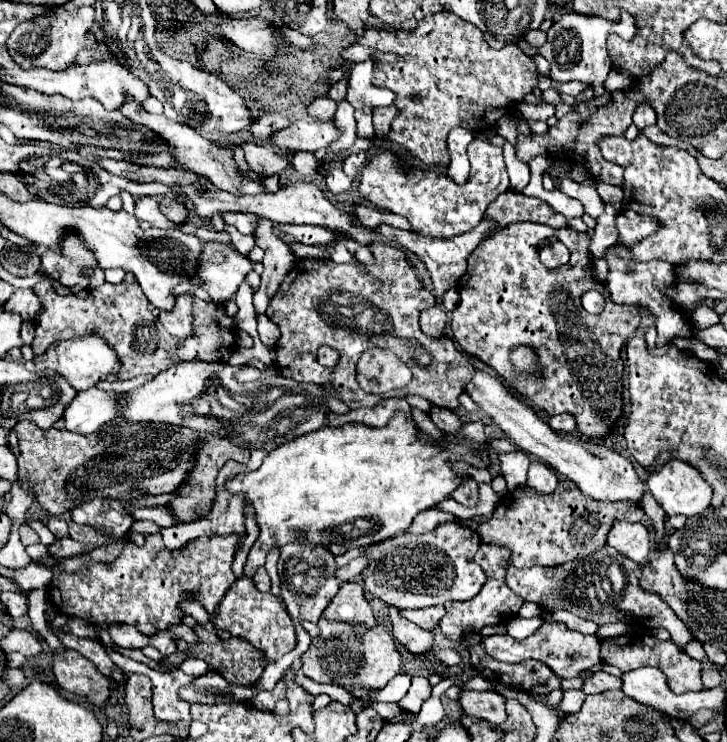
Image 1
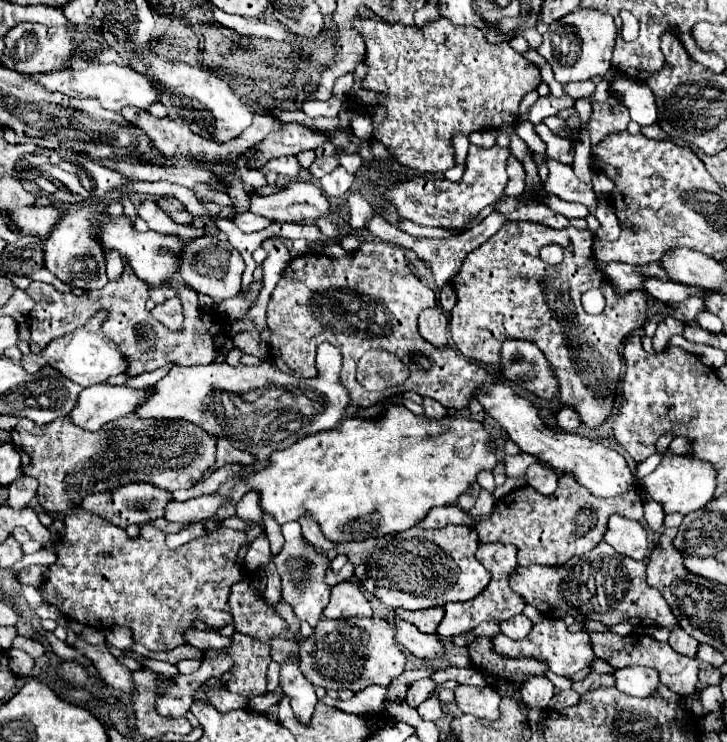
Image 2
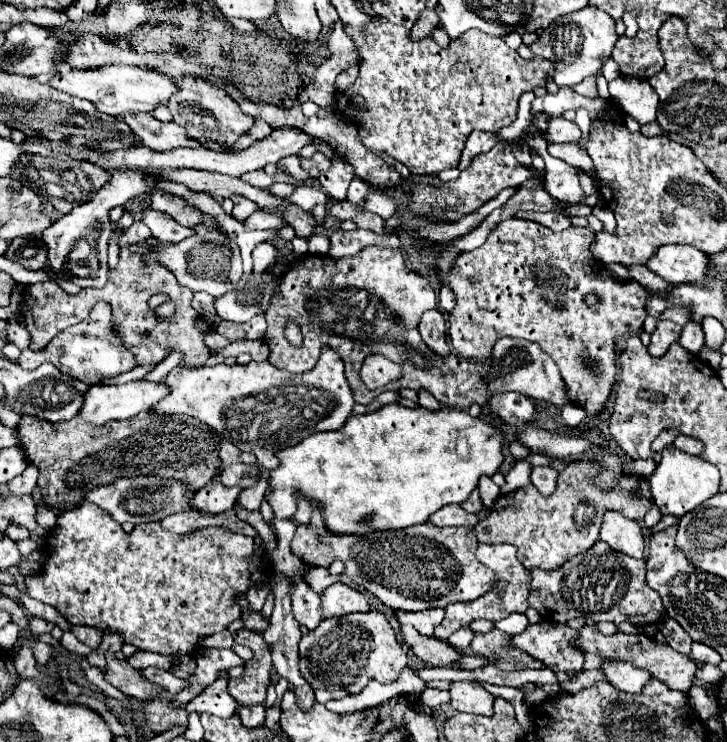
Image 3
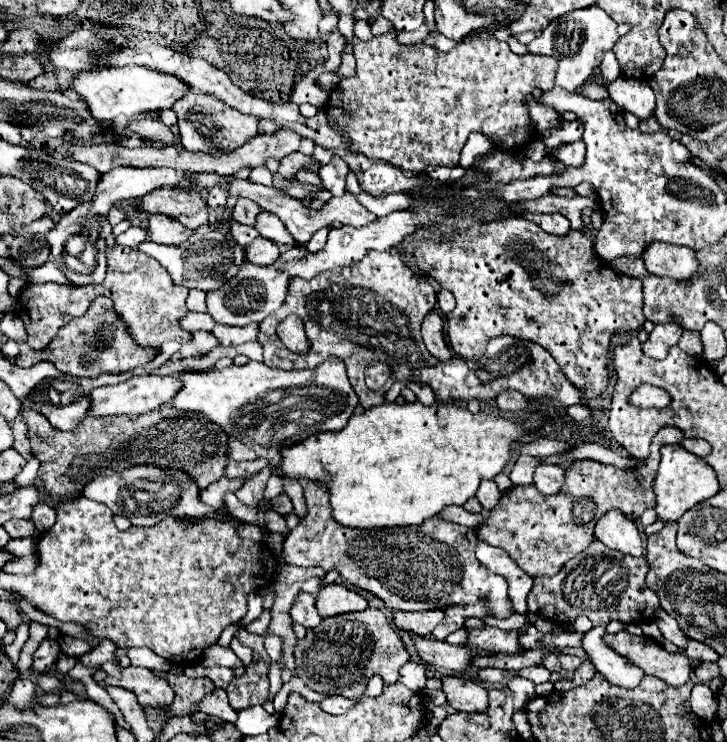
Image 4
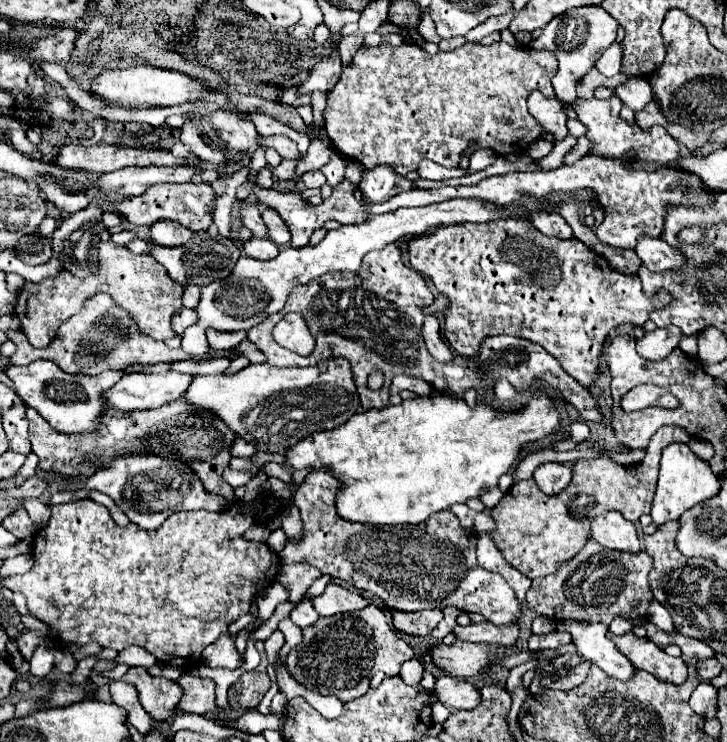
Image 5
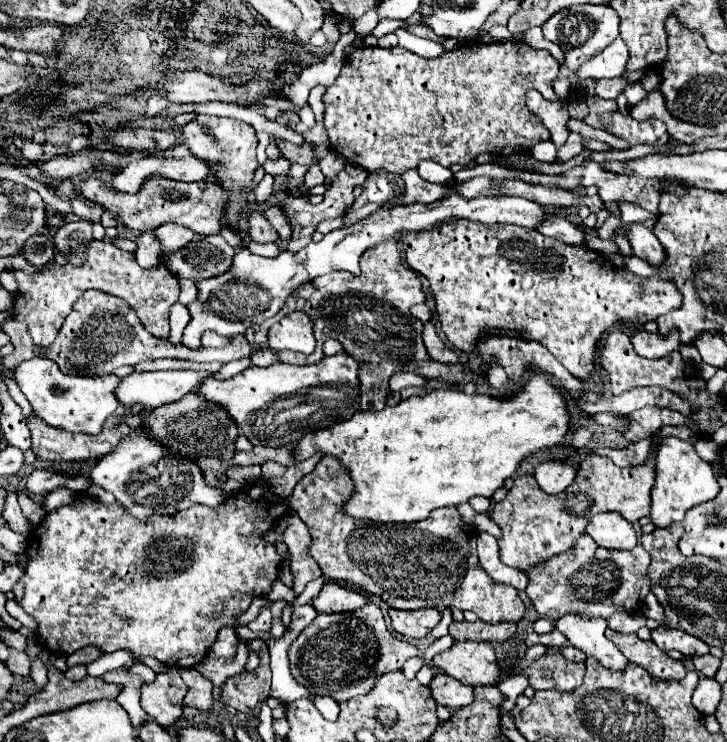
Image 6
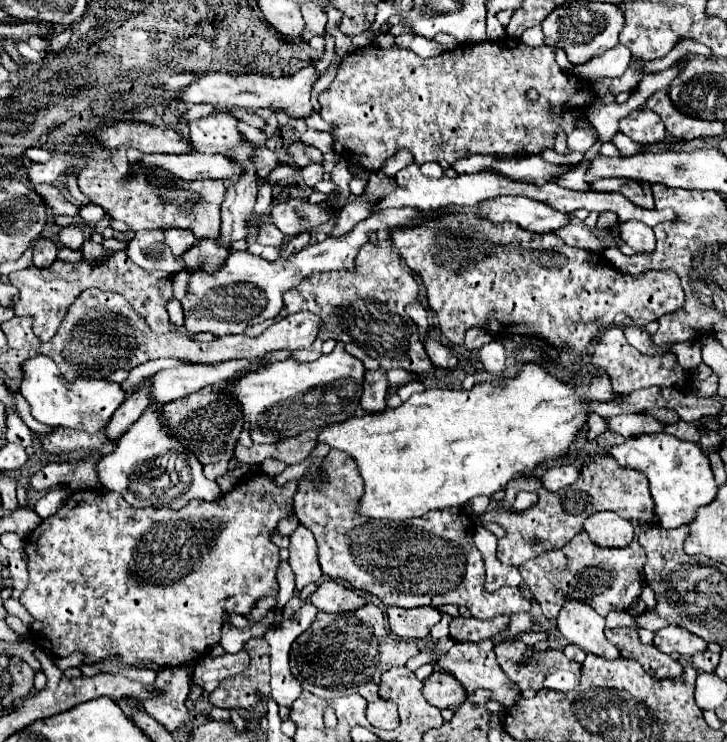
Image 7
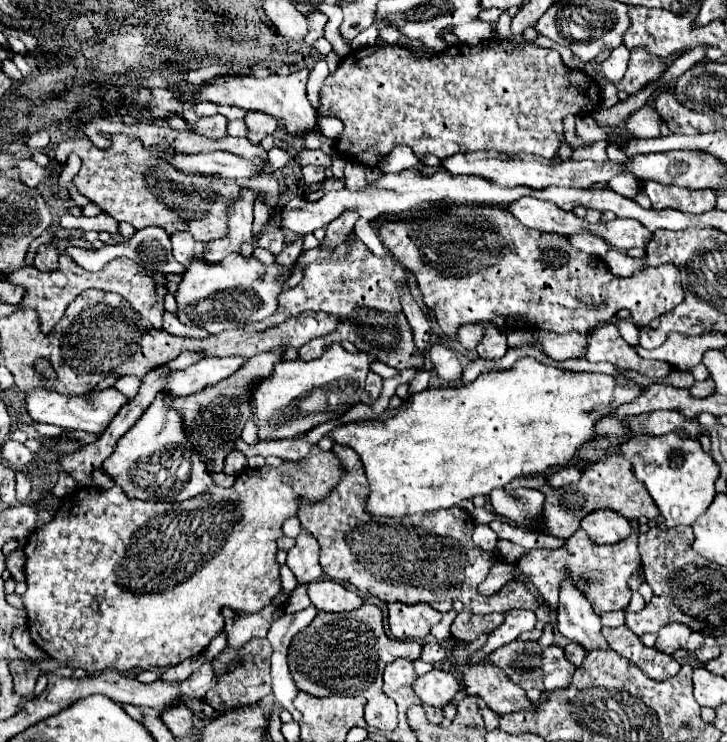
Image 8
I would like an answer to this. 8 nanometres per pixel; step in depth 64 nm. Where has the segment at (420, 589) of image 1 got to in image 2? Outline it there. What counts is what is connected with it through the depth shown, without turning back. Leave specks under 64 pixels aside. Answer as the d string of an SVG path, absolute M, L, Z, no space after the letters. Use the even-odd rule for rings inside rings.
M444 526L440 530L420 530L410 528L404 532L396 532L390 536L370 538L362 542L342 542L338 544L336 552L330 552L328 558L334 558L338 554L350 556L350 562L356 566L356 578L368 590L374 594L380 602L384 602L390 608L406 608L406 610L424 610L432 606L444 606L446 602L466 602L476 598L486 584L490 582L490 572L474 558L476 548L480 540L474 528L470 526Z

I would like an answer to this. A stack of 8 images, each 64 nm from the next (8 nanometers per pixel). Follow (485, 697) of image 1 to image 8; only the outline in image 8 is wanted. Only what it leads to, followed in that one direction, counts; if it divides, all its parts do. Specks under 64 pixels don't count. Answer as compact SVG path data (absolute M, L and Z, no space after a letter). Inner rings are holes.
M434 668L432 672L416 678L414 692L424 704L434 706L434 708L444 708L458 696L460 682L452 672Z

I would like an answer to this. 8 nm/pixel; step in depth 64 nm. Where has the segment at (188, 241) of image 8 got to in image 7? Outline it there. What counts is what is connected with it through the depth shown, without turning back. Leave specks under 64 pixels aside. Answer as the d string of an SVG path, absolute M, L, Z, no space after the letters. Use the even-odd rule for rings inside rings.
M168 228L164 230L164 242L166 246L172 250L172 254L176 258L180 258L192 244L194 244L194 234L192 232L186 232L182 228Z

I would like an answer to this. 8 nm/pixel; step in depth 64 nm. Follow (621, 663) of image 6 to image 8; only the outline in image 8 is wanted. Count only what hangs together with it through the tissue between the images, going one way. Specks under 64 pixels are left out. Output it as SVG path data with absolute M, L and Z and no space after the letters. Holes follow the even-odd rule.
M568 580L560 586L558 632L586 650L594 650L594 648L612 650L602 636L600 616L594 612L586 596Z

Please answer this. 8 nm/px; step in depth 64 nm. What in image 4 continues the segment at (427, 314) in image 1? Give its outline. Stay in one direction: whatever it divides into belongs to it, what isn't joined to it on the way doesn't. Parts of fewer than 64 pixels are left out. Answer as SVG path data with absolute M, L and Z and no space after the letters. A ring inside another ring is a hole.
M436 310L428 312L426 320L422 322L422 340L430 354L436 356L438 360L446 362L452 358L452 352L444 340L444 320Z

